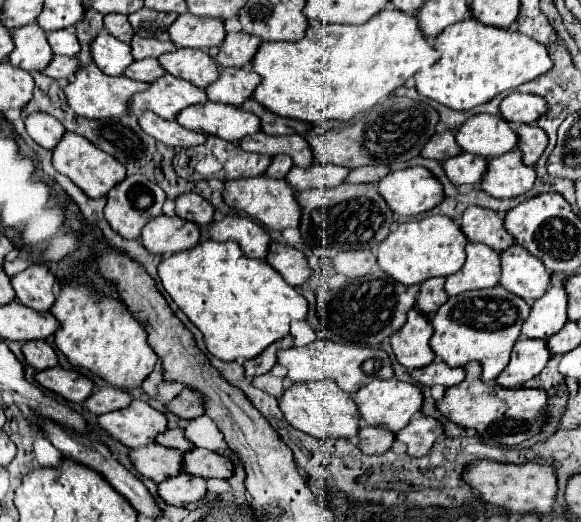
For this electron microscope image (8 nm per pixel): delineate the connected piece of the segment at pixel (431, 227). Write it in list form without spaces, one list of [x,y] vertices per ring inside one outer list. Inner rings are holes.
[[[425,216],[421,220],[399,224],[397,230],[393,230],[379,244],[377,262],[397,282],[411,286],[411,284],[421,284],[433,276],[451,276],[459,272],[461,266],[465,264],[465,246],[467,246],[467,236],[461,232],[461,228],[453,218]]]

